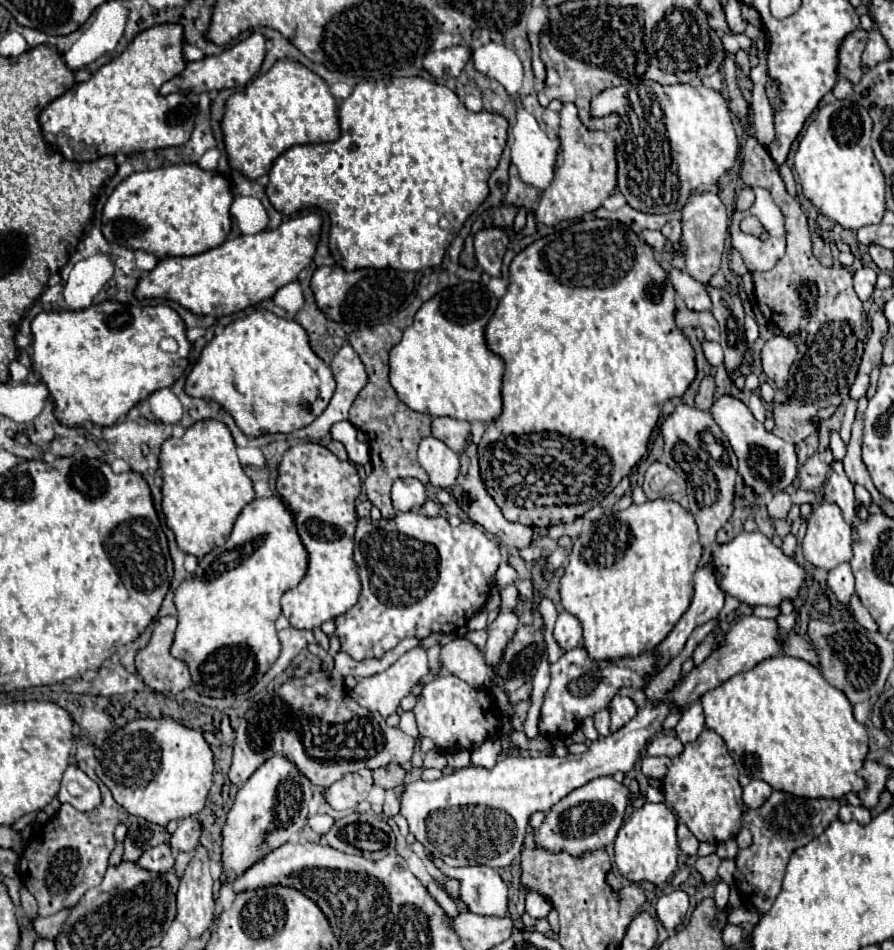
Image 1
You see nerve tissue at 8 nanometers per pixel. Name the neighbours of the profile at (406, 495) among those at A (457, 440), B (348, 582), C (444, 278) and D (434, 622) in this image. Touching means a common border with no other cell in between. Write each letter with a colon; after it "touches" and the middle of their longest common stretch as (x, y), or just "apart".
A: apart
B: apart
C: touches (392, 484)
D: touches (406, 511)

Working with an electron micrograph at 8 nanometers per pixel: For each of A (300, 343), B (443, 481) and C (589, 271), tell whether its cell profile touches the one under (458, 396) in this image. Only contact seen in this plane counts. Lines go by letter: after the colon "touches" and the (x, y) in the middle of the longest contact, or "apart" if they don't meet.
A: apart
B: apart
C: touches (502, 361)

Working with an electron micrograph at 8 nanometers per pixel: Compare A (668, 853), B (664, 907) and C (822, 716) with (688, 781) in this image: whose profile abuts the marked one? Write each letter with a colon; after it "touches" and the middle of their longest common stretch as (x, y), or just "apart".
A: touches (673, 811)
B: apart
C: touches (726, 747)

